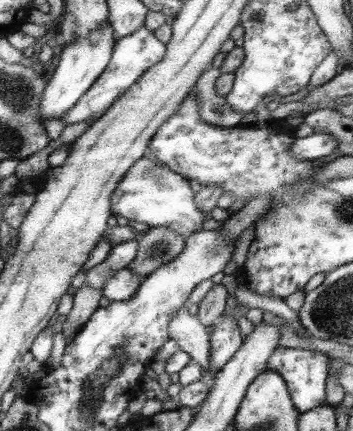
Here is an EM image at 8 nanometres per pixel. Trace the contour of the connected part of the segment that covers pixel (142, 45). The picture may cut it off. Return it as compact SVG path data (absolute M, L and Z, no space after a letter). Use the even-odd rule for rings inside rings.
M145 26L130 36L117 39L109 66L106 67L105 72L98 78L97 82L81 96L76 106L66 114L62 120L64 124L70 125L76 124L76 122L91 124L96 122L105 115L105 112L113 106L117 99L120 99L134 83L138 82L146 70L165 58L166 50L168 49L161 40L158 40L156 33Z

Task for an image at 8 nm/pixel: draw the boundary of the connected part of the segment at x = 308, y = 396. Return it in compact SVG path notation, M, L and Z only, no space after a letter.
M278 347L268 360L266 369L280 372L284 377L300 414L326 405L326 358L328 354L321 350Z

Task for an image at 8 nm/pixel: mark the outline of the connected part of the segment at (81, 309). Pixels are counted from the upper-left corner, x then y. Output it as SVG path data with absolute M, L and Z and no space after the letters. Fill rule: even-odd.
M82 286L80 289L72 291L73 307L66 315L66 320L62 324L63 343L71 341L82 325L92 316L92 313L99 307L99 300L103 293L100 289L92 289Z

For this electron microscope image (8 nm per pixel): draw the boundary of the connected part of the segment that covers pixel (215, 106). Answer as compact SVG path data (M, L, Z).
M218 65L208 68L198 78L195 84L195 93L201 108L201 116L208 124L223 126L224 128L238 127L245 114L236 112L226 99L218 93L214 83L221 74Z

